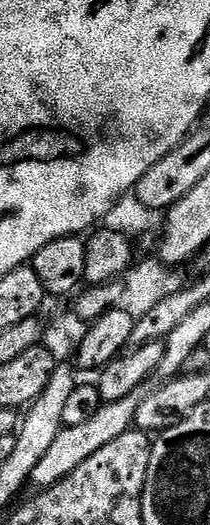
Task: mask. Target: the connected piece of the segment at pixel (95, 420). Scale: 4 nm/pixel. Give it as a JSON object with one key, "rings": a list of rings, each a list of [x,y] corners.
{"rings":[[[143,384],[135,391],[131,391],[131,395],[127,395],[127,399],[102,404],[101,409],[95,411],[95,416],[87,423],[83,423],[79,427],[61,428],[59,435],[55,435],[55,443],[51,443],[49,450],[43,454],[43,460],[35,467],[32,484],[37,485],[38,490],[49,489],[55,483],[67,479],[67,475],[71,475],[71,471],[75,471],[75,467],[79,467],[79,463],[87,463],[87,459],[91,459],[91,455],[95,455],[95,451],[107,447],[107,443],[112,443],[113,440],[119,439],[119,435],[134,428],[139,405],[147,399],[150,392],[150,386]]]}

